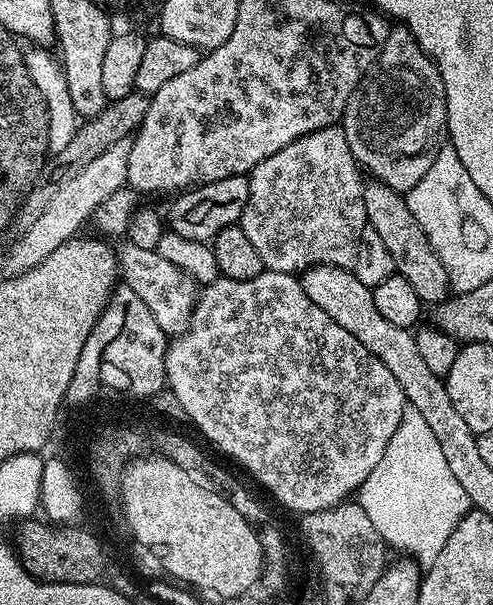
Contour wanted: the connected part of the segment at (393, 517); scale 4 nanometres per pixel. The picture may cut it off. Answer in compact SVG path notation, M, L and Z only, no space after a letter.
M406 406L403 421L399 421L399 429L395 429L395 437L387 441L387 449L383 452L379 465L375 465L375 469L367 473L367 481L361 483L359 502L363 513L371 517L371 525L375 525L383 542L425 569L432 565L435 557L439 557L443 545L447 545L447 537L455 533L455 525L459 525L459 521L463 521L465 514L471 510L467 493L463 490L463 485L455 481L455 473L451 473L451 468L447 466L443 449L439 449L439 441L435 441L435 433L431 433L427 421L423 421L422 415L411 406Z

